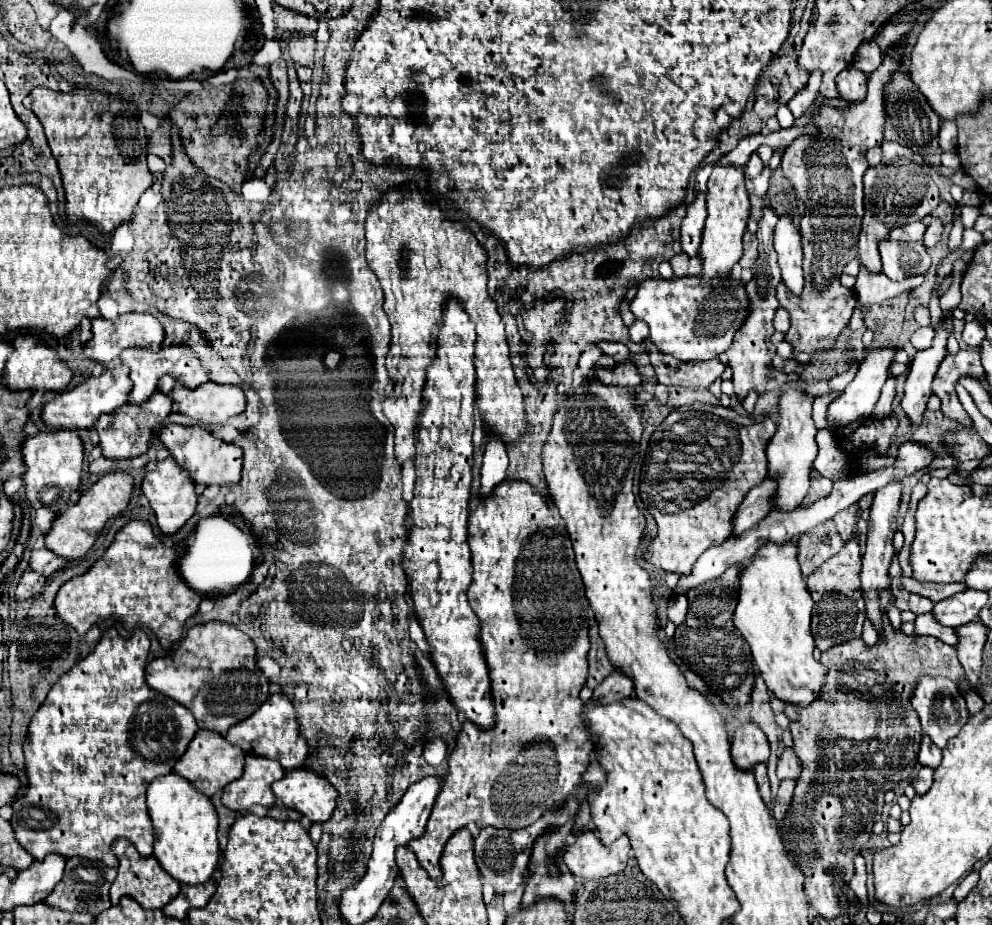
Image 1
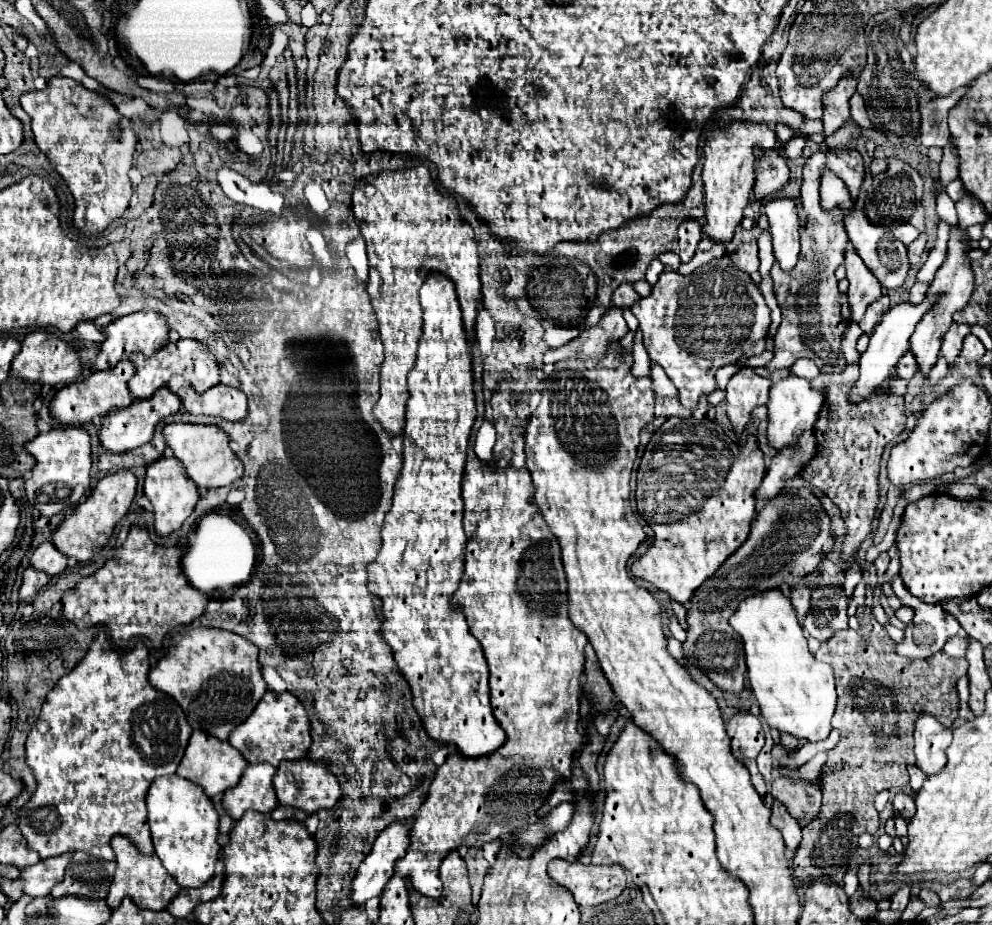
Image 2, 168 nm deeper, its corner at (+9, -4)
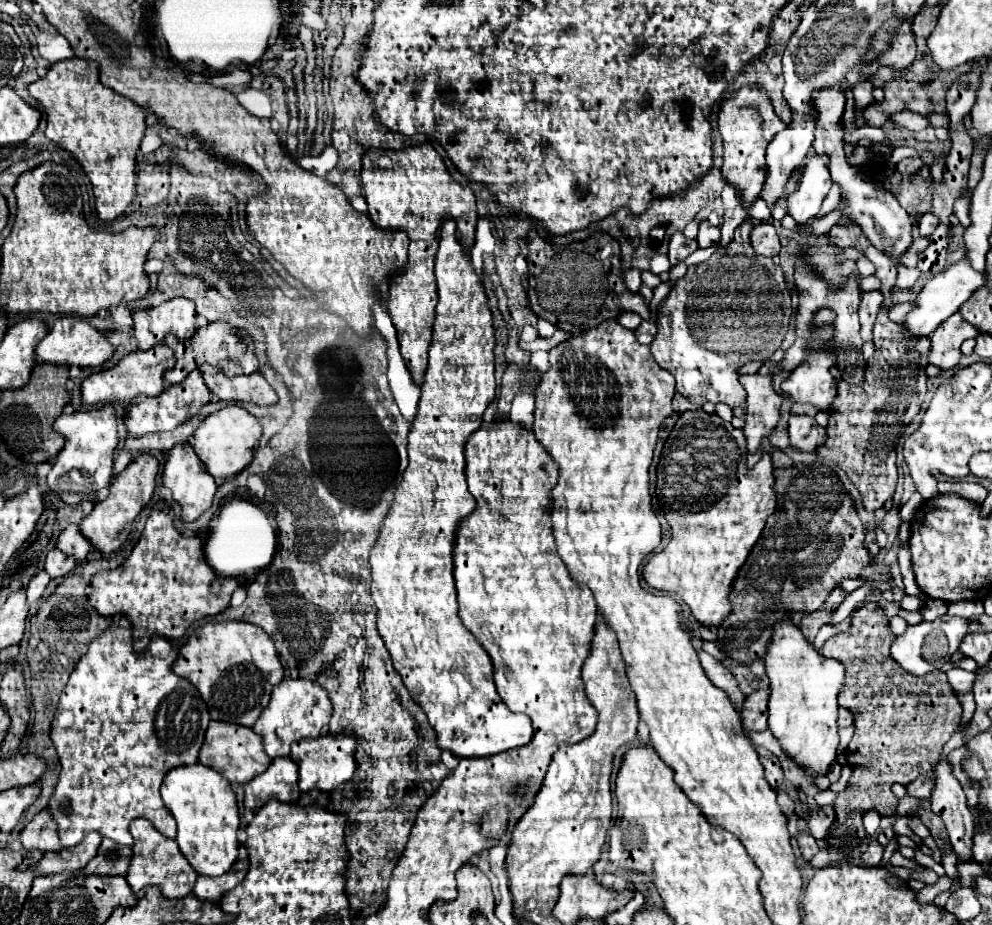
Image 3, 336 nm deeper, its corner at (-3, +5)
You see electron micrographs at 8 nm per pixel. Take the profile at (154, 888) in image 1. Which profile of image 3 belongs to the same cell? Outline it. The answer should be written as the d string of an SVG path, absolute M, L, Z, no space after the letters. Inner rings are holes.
M143 818L133 820L131 826L129 826L129 832L131 832L135 844L133 844L133 856L131 856L131 864L129 864L129 870L127 870L125 878L127 878L133 894L137 898L143 898L145 888L149 888L149 886L157 886L163 892L163 896L167 896L169 900L185 898L187 894L191 894L191 890L195 886L195 880L197 880L197 874L191 868L191 864L187 862L187 858L179 852L177 842L161 836Z

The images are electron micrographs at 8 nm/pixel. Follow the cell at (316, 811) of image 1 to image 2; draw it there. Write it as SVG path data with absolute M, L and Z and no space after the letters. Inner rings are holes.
M299 759L299 761L283 761L283 765L277 767L277 773L273 777L273 787L277 793L277 799L285 807L299 807L307 813L317 813L321 809L331 809L339 797L341 787L337 777L327 769L323 761L311 761L311 759Z

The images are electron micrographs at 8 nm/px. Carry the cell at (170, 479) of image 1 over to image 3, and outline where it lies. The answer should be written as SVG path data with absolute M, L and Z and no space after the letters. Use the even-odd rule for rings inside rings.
M177 444L169 452L169 458L167 458L165 468L163 468L161 484L173 492L173 500L181 506L183 522L197 520L211 506L215 490L217 490L213 476L207 472L207 468L203 468L203 462L195 456L195 452L191 450L189 444Z

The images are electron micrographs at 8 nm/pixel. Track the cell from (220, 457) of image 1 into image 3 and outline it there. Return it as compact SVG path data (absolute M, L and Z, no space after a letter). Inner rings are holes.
M225 406L199 422L199 428L191 436L191 446L213 478L229 480L251 464L259 436L261 426L247 410L239 406Z

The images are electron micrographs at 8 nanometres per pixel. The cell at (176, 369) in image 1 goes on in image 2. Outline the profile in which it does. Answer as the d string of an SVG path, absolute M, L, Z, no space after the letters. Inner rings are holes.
M179 339L177 343L169 343L165 347L161 347L155 355L151 357L145 357L145 355L135 355L131 357L139 369L139 373L129 381L129 389L131 393L137 397L137 399L147 399L147 397L153 397L153 393L167 385L167 381L173 377L173 375L183 375L187 381L191 381L191 385L203 393L215 385L219 385L219 361L215 359L215 353L207 347L203 347L201 341L197 339Z

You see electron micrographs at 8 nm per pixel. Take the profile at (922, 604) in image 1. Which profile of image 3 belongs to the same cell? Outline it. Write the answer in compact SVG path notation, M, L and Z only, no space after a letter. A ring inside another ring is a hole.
M927 600L925 608L923 608L923 620L935 620L937 616L947 614L947 604L943 604L941 600Z

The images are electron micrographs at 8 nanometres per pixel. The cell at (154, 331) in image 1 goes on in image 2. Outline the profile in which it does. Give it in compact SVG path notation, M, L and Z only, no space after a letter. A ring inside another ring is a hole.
M139 311L119 317L103 329L105 341L99 345L109 355L109 365L117 365L131 353L153 355L169 341L167 317L157 311Z

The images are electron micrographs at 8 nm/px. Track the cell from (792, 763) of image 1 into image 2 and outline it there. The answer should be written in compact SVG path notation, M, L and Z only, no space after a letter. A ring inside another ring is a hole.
M779 777L771 785L771 795L797 819L799 827L809 825L821 807L821 789L813 783L793 783L787 777Z

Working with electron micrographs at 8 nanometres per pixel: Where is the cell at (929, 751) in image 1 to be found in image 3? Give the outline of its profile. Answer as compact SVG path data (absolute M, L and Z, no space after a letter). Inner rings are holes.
M919 776L917 780L913 780L909 786L907 786L907 794L911 796L919 796L919 798L927 798L933 790L933 780L927 778L927 776Z

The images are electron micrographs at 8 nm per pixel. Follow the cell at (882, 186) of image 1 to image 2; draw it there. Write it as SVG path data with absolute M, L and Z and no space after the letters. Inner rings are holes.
M847 249L845 253L845 269L847 269L847 279L851 283L847 291L851 319L859 323L861 317L865 315L867 305L877 301L883 291L879 281L875 281L875 277L867 273L867 267L863 265L863 261L859 261L859 257L855 257L855 253L851 253L851 249Z

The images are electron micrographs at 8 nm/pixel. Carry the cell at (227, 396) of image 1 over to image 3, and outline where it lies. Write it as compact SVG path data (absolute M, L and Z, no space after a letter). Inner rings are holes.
M201 364L199 370L209 392L219 400L251 402L257 406L271 406L277 402L275 390L267 384L267 380L259 372L253 372L249 376L235 376L229 380L209 364Z

